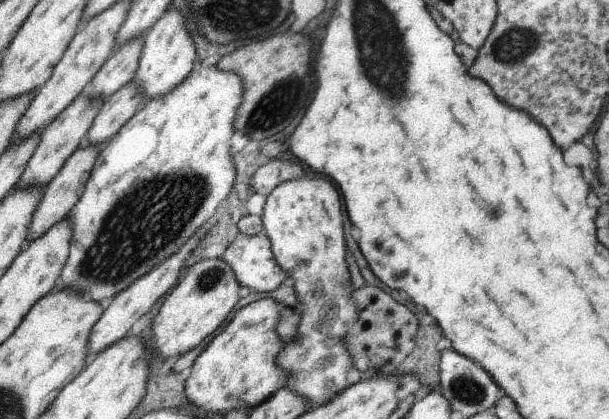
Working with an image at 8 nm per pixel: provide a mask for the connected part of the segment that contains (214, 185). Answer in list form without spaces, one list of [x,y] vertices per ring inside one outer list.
[[[200,64],[198,72],[188,76],[183,83],[175,90],[168,92],[165,96],[146,101],[136,112],[132,119],[106,144],[101,148],[97,157],[94,169],[88,180],[83,196],[78,203],[71,209],[66,218],[73,224],[73,238],[71,241],[70,259],[63,269],[59,283],[54,290],[74,290],[82,294],[86,300],[96,300],[96,304],[108,305],[111,299],[119,295],[120,292],[131,287],[136,281],[143,279],[148,272],[159,267],[164,260],[175,254],[196,232],[200,230],[218,212],[220,205],[231,195],[235,180],[238,178],[237,165],[235,158],[230,155],[230,140],[235,133],[235,119],[239,109],[243,105],[244,92],[243,78],[231,71],[222,71],[216,64]]]

